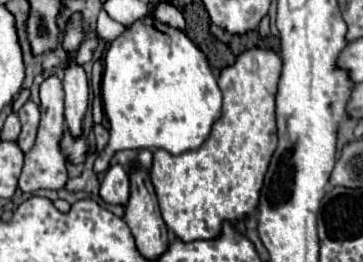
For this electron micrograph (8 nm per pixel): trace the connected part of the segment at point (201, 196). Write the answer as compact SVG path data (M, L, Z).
M250 49L238 55L236 63L218 77L224 95L222 117L202 147L182 155L154 151L150 181L158 195L162 219L180 241L218 239L224 221L234 225L256 213L262 181L276 149L274 99L280 69L282 61L274 51Z

